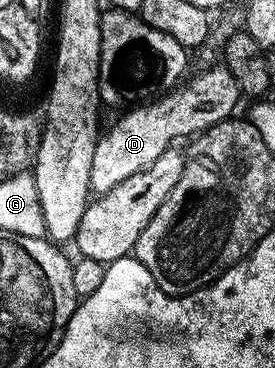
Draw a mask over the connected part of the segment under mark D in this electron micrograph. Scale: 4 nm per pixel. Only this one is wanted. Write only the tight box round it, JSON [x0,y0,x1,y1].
[90,65,242,195]

